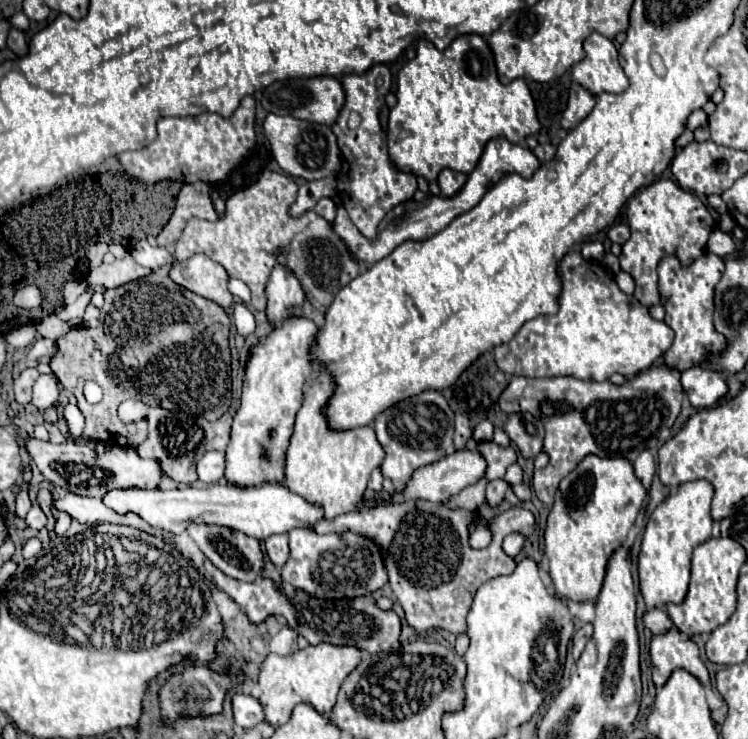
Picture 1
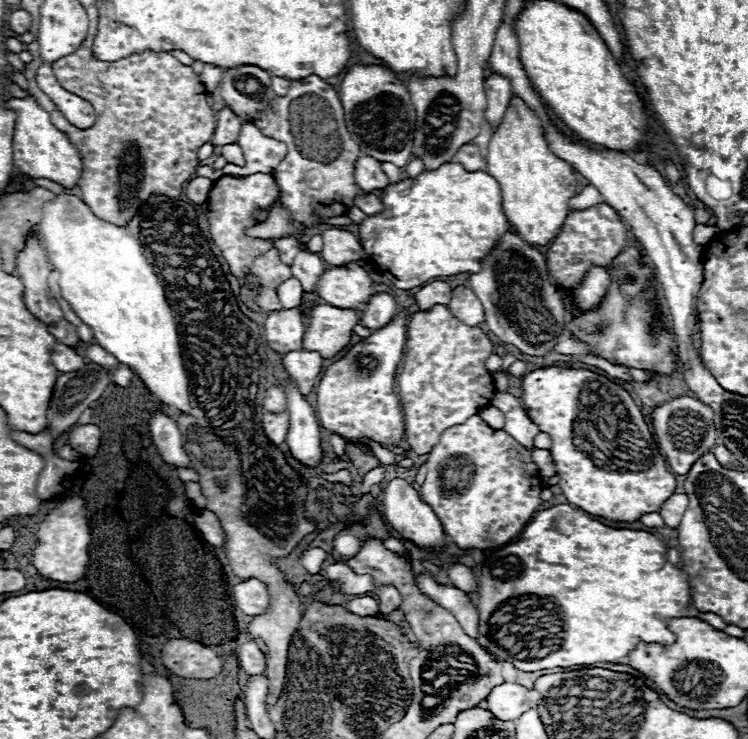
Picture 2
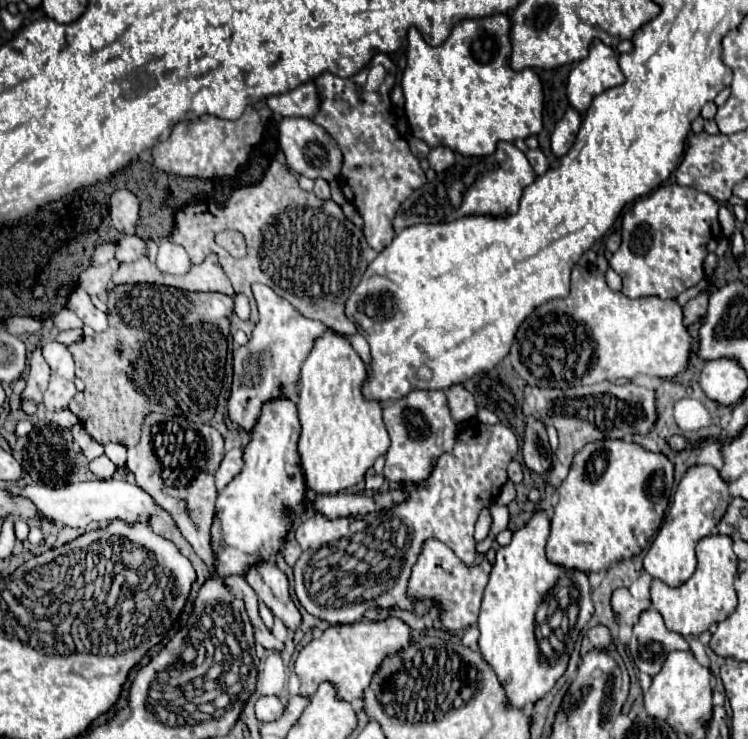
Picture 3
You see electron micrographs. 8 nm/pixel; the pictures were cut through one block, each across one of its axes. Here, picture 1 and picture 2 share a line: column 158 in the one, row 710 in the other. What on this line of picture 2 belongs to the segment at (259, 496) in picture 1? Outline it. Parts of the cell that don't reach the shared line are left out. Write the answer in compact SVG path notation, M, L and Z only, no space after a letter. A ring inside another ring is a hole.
M504 682L492 688L486 702L488 702L488 710L498 720L512 720L512 722L518 720L530 708L528 690L514 682Z

